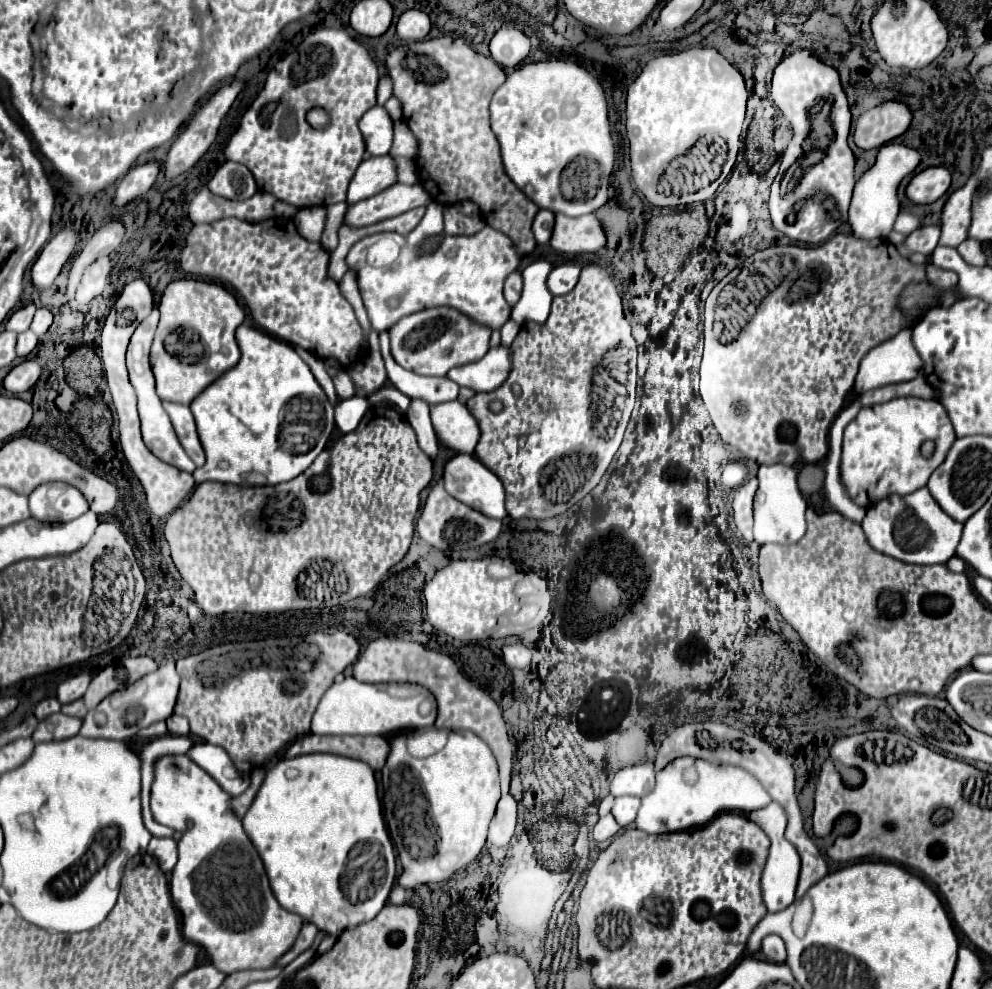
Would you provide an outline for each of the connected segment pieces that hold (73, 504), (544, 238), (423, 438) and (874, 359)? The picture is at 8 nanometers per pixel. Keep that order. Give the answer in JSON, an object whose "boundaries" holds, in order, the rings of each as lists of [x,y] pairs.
{"boundaries":[[[[43,483],[29,495],[31,515],[47,523],[71,521],[89,511],[89,501],[69,483]]],[[[539,211],[533,223],[533,233],[539,245],[547,245],[553,233],[553,225],[555,225],[555,215],[551,211]]],[[[412,399],[411,407],[409,407],[409,411],[407,411],[407,421],[411,423],[411,427],[415,429],[421,449],[423,449],[431,459],[435,459],[439,452],[439,444],[431,423],[430,409],[427,403],[421,401],[421,399]]],[[[903,329],[897,335],[893,335],[891,339],[879,343],[875,349],[871,349],[859,365],[859,373],[855,379],[855,391],[857,393],[865,393],[883,385],[893,385],[895,383],[911,381],[915,377],[921,375],[921,357],[913,346],[911,341],[911,329]]]]}

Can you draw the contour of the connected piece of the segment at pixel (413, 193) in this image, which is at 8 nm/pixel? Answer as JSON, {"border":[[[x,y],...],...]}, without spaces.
{"border":[[[395,183],[365,201],[349,205],[343,217],[343,223],[351,227],[373,225],[377,221],[397,217],[419,205],[429,205],[429,203],[431,203],[431,197],[427,195],[427,191],[423,191],[423,187],[419,187],[419,183],[415,185]]]}

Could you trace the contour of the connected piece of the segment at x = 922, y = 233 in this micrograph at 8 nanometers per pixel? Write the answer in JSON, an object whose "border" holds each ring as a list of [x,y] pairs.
{"border":[[[923,225],[907,237],[905,247],[907,247],[907,251],[919,251],[919,253],[931,255],[939,243],[939,235],[941,235],[939,225]]]}

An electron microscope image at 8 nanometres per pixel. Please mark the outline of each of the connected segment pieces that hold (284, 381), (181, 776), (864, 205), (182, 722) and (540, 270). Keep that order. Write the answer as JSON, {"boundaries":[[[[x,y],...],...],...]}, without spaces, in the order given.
{"boundaries":[[[[241,325],[237,329],[237,343],[241,349],[239,363],[217,377],[217,381],[213,381],[207,391],[201,391],[191,403],[197,433],[201,443],[205,443],[207,455],[207,463],[193,473],[195,483],[223,481],[241,485],[243,473],[261,473],[267,479],[267,485],[291,481],[301,475],[325,449],[327,437],[333,431],[333,405],[315,381],[307,363],[291,345],[251,325]]],[[[171,755],[167,759],[159,759],[159,767],[155,767],[155,783],[151,789],[151,811],[155,821],[161,825],[171,827],[173,831],[183,831],[187,827],[187,821],[191,821],[191,827],[181,833],[177,841],[177,865],[171,871],[171,899],[173,905],[181,911],[181,933],[187,941],[197,943],[207,949],[211,963],[223,971],[223,973],[235,973],[243,969],[271,969],[277,965],[277,961],[293,947],[303,919],[297,913],[291,913],[283,909],[271,887],[269,879],[263,867],[263,861],[247,837],[241,819],[231,809],[231,795],[221,789],[221,785],[205,773],[199,765],[195,765],[185,755]]],[[[883,145],[879,151],[879,157],[871,169],[867,169],[853,189],[853,199],[849,207],[849,223],[855,237],[863,239],[877,239],[877,237],[889,237],[893,231],[895,217],[899,215],[899,201],[897,201],[897,187],[899,183],[911,175],[927,157],[931,151],[927,149],[913,149],[905,145]]],[[[171,715],[167,721],[167,731],[171,735],[189,735],[189,721],[185,717],[179,717],[179,715]]],[[[535,261],[523,269],[525,287],[523,287],[523,295],[519,303],[511,311],[511,319],[515,319],[517,323],[527,323],[527,321],[545,323],[547,321],[553,295],[547,291],[545,281],[551,269],[553,267],[547,261]]]]}

